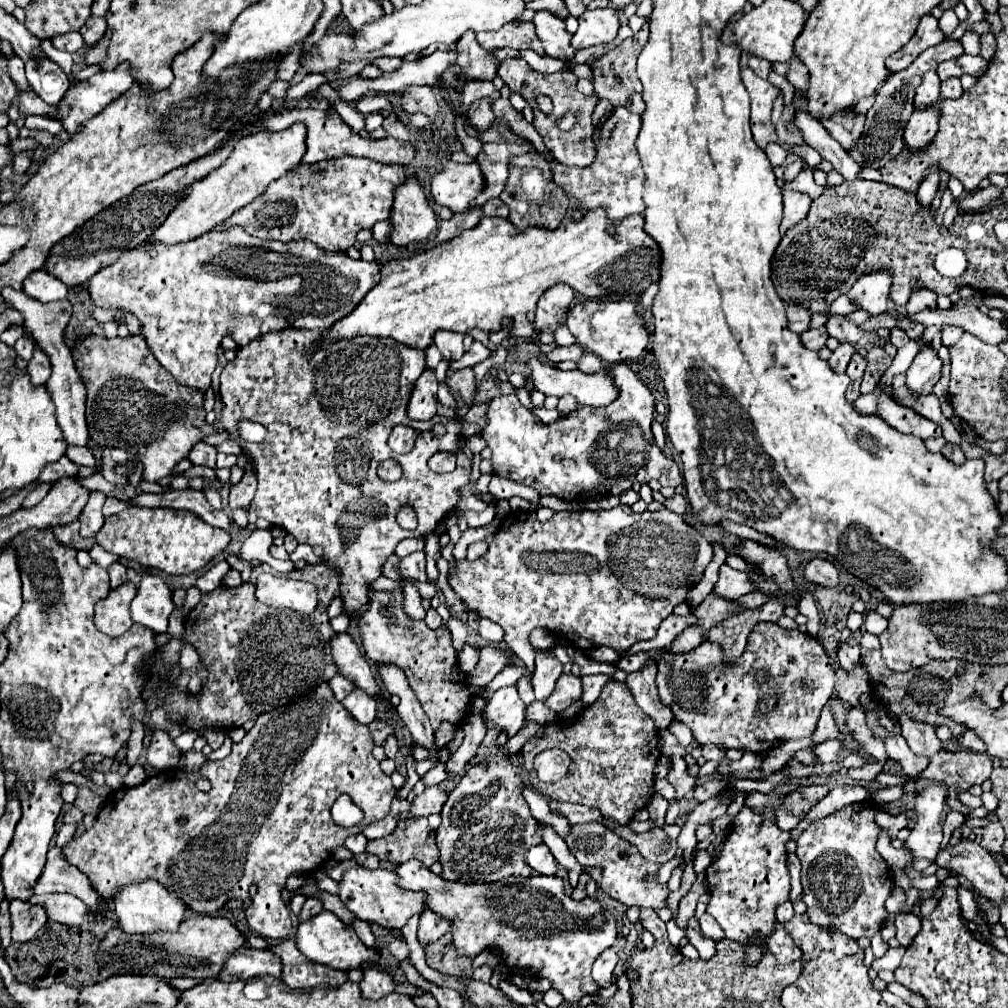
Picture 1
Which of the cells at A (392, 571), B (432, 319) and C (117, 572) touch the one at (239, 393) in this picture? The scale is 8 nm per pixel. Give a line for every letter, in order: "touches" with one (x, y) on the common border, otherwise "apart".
A: touches (385, 563)
B: touches (366, 337)
C: apart

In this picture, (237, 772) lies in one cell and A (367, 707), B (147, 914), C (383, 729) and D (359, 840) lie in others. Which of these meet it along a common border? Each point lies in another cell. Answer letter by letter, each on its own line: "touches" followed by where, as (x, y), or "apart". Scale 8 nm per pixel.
A: touches (353, 716)
B: touches (154, 881)
C: touches (371, 735)
D: touches (351, 834)

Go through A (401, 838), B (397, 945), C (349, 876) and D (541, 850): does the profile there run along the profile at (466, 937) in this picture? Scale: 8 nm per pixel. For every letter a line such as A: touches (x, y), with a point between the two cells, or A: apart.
A: touches (417, 860)
B: apart
C: touches (411, 889)
D: touches (546, 874)

